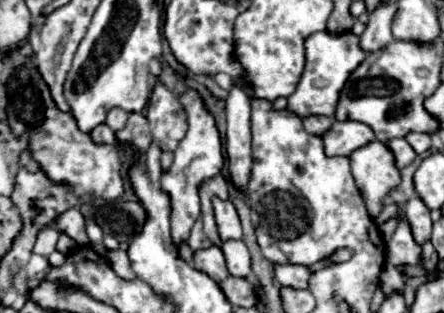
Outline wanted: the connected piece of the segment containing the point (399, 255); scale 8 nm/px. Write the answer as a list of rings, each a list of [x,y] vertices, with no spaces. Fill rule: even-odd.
[[[405,216],[397,218],[397,228],[393,238],[387,242],[387,262],[389,264],[419,264],[421,244],[415,242],[411,224]]]

